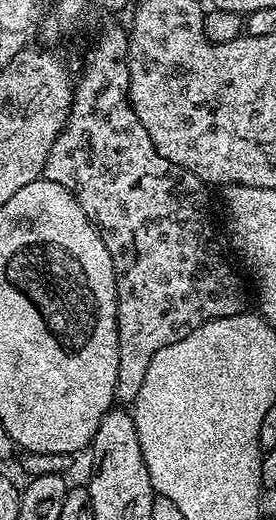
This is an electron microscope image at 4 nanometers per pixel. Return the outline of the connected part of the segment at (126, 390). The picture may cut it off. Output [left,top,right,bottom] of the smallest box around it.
[42,24,248,406]

